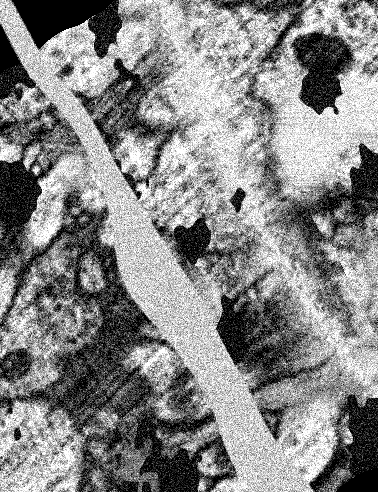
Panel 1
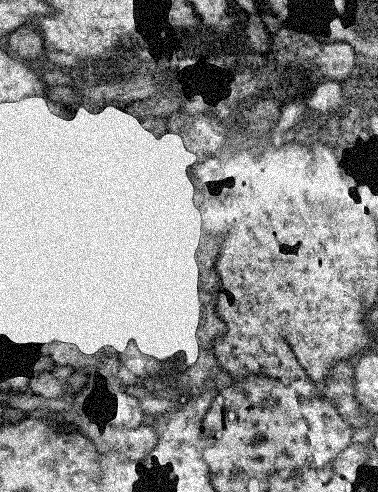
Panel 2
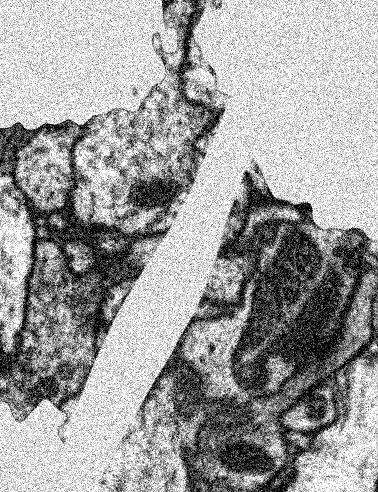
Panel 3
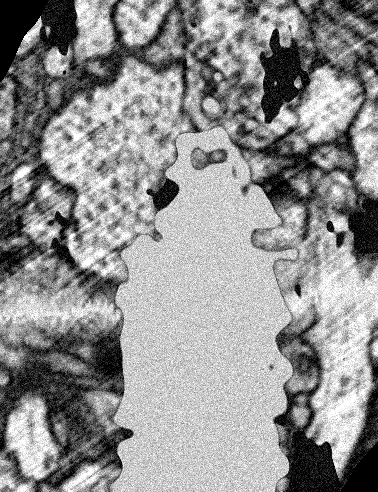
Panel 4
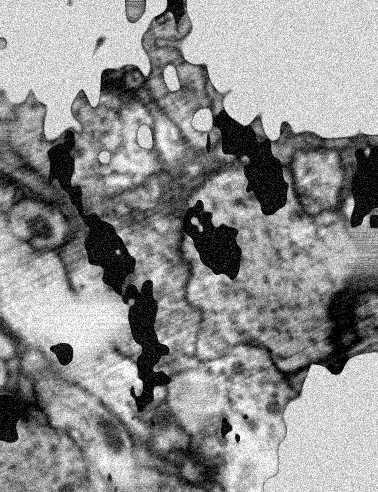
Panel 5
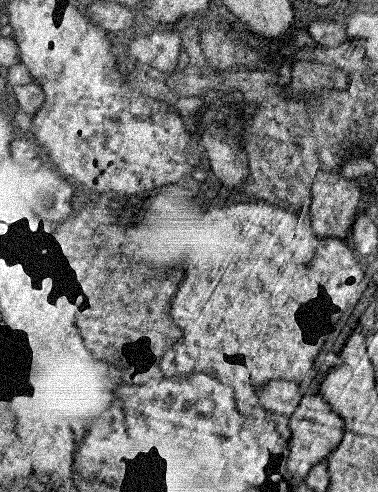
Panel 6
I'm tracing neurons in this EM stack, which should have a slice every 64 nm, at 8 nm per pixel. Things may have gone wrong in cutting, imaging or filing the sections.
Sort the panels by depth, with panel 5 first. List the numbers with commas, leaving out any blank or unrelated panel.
5, 6, 4, 2, 1, 3

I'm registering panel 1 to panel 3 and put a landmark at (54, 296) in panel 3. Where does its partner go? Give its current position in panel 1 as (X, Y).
(54, 289)

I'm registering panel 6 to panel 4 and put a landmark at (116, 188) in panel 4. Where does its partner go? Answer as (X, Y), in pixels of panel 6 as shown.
(265, 295)

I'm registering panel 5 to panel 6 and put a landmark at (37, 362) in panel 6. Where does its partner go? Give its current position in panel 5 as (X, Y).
(75, 381)

